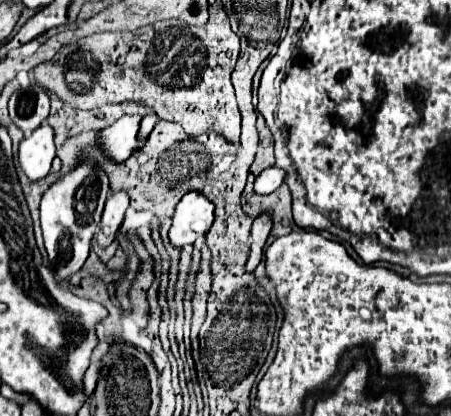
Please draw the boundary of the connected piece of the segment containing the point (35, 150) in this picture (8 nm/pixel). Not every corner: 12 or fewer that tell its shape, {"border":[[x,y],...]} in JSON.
{"border":[[43,122],[19,144],[19,164],[33,182],[51,170],[57,148]]}

